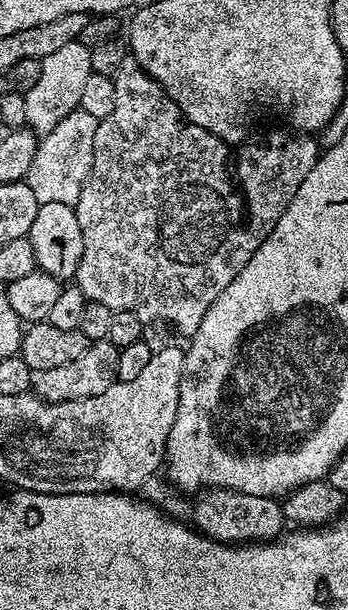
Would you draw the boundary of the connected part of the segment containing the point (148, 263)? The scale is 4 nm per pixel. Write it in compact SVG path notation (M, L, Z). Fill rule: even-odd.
M131 58L124 60L111 79L114 86L114 110L97 123L92 169L88 181L82 186L82 194L74 205L79 229L82 230L82 256L78 262L74 284L82 290L87 300L102 302L102 306L110 306L112 313L129 312L145 322L161 320L164 324L173 324L184 338L191 338L198 330L198 326L202 326L202 318L206 318L206 310L210 310L218 294L222 294L226 286L230 286L230 282L238 278L242 266L250 262L254 250L258 250L258 246L266 242L270 230L274 230L278 218L282 218L282 214L290 206L290 198L298 194L298 186L302 186L306 174L314 170L318 144L311 135L293 134L291 131L283 130L284 132L274 133L265 144L244 142L239 146L233 146L225 140L219 140L214 134L202 130L202 126L194 126L194 122L187 120L182 110L164 93L160 83L150 78L150 74L142 71L138 61Z

